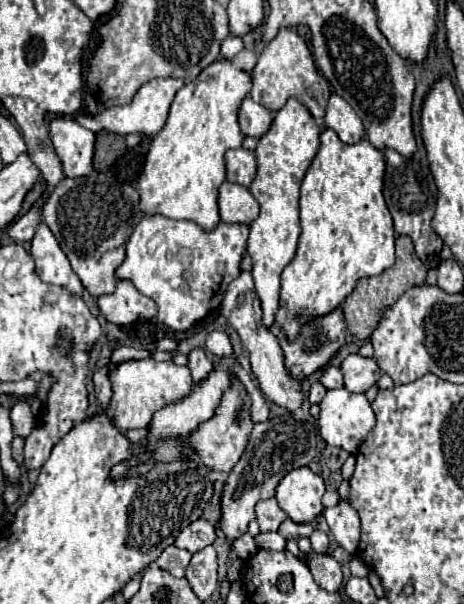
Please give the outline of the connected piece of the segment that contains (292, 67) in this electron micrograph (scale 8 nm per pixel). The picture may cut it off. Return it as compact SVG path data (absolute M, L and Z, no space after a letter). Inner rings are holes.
M282 27L278 31L278 35L260 53L260 59L258 59L258 63L252 71L250 97L270 111L282 109L284 103L288 101L288 97L296 97L302 105L308 107L308 111L314 115L318 125L324 127L322 117L324 117L324 111L326 111L326 103L330 99L330 87L328 87L328 81L316 69L316 63L312 59L312 53L308 49L306 41L296 31ZM316 85L320 89L314 89Z

